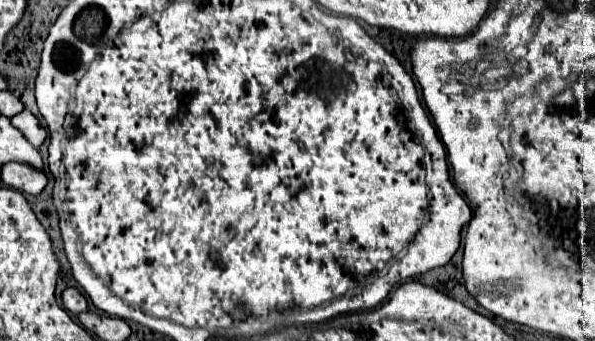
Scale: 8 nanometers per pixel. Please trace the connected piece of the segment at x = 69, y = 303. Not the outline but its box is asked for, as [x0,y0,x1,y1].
[61,288,87,314]

